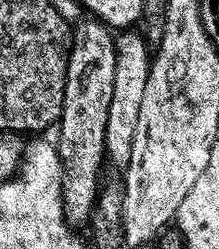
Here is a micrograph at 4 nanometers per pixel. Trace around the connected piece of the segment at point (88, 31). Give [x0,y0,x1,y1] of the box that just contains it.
[56,18,116,226]

